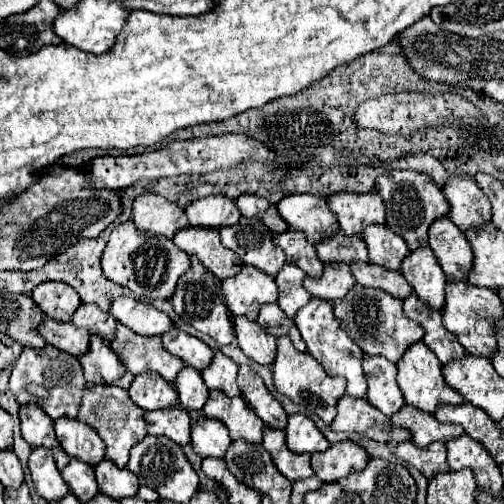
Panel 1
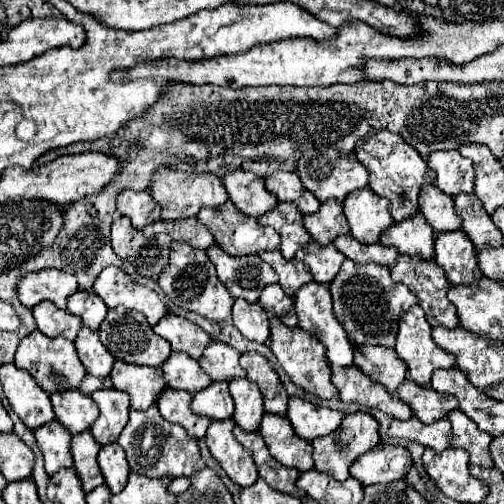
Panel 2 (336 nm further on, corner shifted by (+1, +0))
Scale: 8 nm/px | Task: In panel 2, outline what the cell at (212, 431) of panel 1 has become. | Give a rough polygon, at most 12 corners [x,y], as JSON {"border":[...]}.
{"border":[[212,382],[192,398],[192,412],[228,420],[228,382]]}

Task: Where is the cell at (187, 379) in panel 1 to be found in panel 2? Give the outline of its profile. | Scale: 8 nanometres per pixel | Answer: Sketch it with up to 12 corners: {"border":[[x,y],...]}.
{"border":[[186,352],[162,364],[168,386],[196,394],[212,384]]}

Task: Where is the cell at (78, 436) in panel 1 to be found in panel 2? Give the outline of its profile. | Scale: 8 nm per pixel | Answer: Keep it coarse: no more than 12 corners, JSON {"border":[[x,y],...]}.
{"border":[[80,390],[50,396],[56,420],[70,432],[90,430],[98,406]]}

